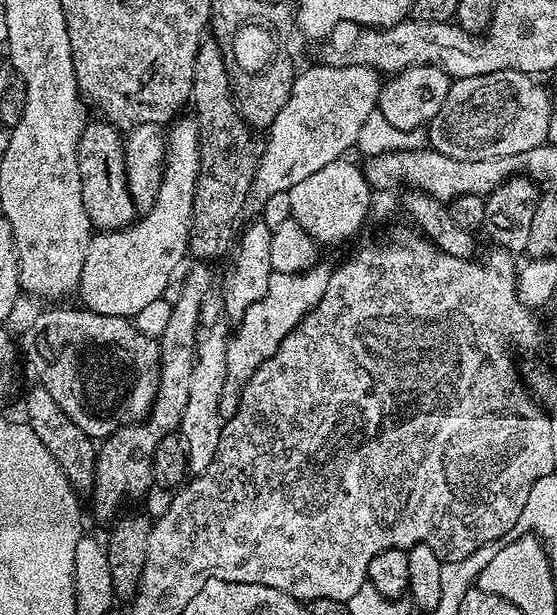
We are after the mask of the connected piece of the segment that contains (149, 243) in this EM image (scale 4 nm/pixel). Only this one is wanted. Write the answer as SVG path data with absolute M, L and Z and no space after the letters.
M186 116L175 120L169 126L170 134L165 134L164 164L153 205L133 225L98 231L90 238L78 293L81 304L94 313L133 319L148 303L163 300L162 292L169 287L178 264L188 257L190 228L194 226L194 185L198 181L198 122Z

